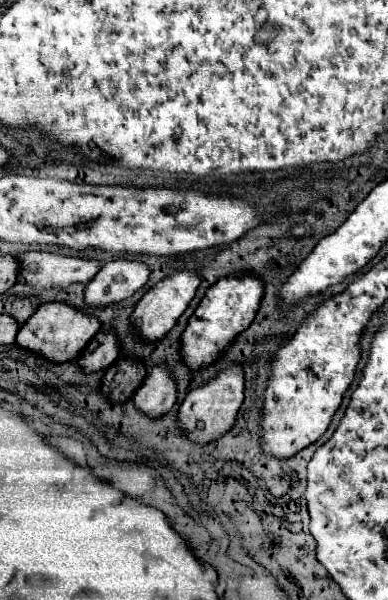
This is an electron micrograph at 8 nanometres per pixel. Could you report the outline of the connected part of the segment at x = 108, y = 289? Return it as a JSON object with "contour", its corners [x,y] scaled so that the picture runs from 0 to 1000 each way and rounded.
{"contour":[[[338,432],[276,435],[260,452],[224,472],[219,502],[224,508],[286,508],[343,492],[384,465],[384,442]]]}

